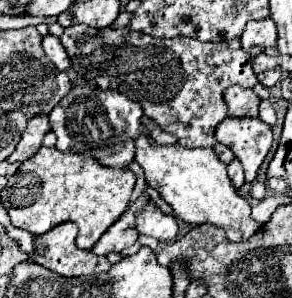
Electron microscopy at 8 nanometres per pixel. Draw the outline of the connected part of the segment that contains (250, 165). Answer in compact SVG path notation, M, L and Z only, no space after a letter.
M225 119L215 131L215 139L227 145L245 169L247 183L253 183L257 171L271 149L273 133L261 119Z

